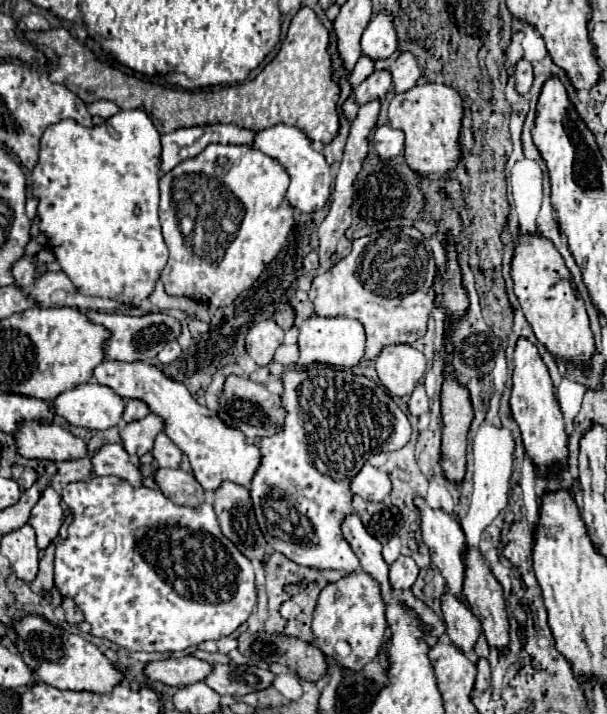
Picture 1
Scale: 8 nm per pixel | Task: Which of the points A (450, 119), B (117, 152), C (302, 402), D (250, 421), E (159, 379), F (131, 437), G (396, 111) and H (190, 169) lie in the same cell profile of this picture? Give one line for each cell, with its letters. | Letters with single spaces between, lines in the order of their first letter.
A G
B
C
D
E
F
H

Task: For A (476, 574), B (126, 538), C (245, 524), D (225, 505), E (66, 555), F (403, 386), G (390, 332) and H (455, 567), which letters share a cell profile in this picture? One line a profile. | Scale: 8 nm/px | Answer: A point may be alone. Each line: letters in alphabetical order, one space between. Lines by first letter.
A
B E
C D
F
G
H

